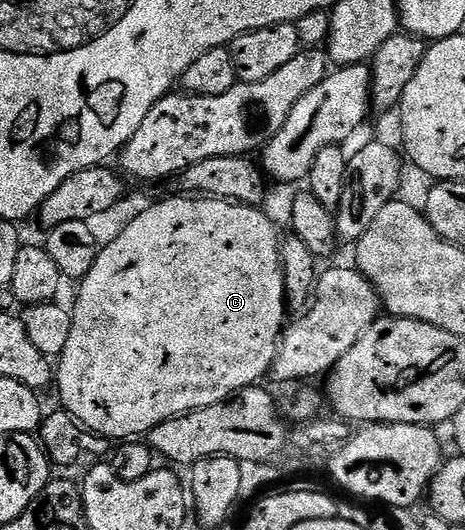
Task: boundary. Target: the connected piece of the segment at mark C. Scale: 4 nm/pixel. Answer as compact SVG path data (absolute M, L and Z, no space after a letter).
M180 194L181 196L173 196L170 200L161 200L158 204L153 204L150 208L145 208L109 245L102 247L95 258L95 266L91 266L91 270L87 275L79 281L81 288L77 292L77 301L71 304L71 334L67 338L67 346L63 346L63 354L55 364L55 389L61 395L60 407L69 415L77 419L78 424L82 428L93 433L94 436L104 436L110 442L124 442L134 438L144 437L152 428L159 426L163 422L167 422L176 416L184 416L186 412L194 412L200 408L207 406L215 406L222 404L224 400L228 400L241 393L244 388L252 388L260 385L264 376L270 375L273 363L277 357L277 346L281 343L281 333L286 327L287 305L285 302L285 279L283 278L283 266L281 265L281 241L282 237L277 236L277 228L273 225L273 220L267 213L261 212L260 207L250 206L248 204L239 204L231 200L214 200L212 198L198 198L193 194Z

